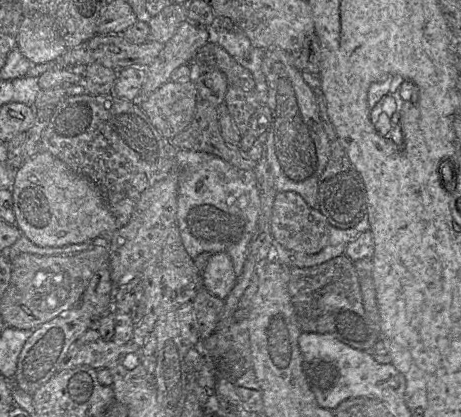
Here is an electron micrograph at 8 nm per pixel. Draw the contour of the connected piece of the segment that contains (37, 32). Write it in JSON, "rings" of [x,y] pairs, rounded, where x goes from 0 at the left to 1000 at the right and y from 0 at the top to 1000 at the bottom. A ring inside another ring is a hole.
{"rings":[[[54,38],[43,58],[35,110],[72,153],[124,141],[145,110],[95,38]]]}

